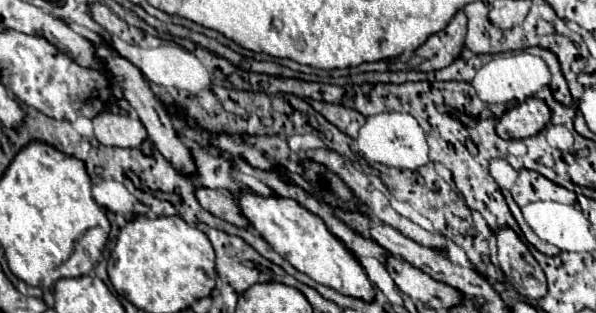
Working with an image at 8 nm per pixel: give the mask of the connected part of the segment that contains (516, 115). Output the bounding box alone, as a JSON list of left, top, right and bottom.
[496,100,550,140]

